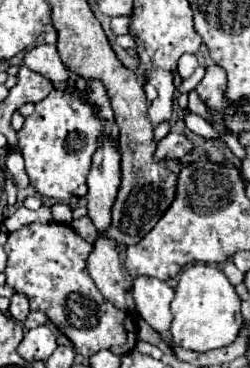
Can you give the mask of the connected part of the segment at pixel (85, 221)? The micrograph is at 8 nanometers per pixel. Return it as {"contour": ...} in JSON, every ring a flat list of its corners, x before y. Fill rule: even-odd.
{"contour":[[81,217,81,219,71,221,71,227,73,227,87,243,95,243,99,231,95,229,95,225,93,225,93,221,91,221,89,217]]}

